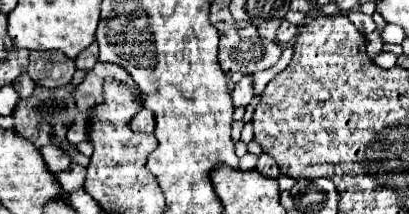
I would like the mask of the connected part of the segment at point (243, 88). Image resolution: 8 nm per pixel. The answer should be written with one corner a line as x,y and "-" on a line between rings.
244,75
232,89
232,99
234,99
234,105
236,107
246,107
250,103
254,95
254,81
252,81
252,75

